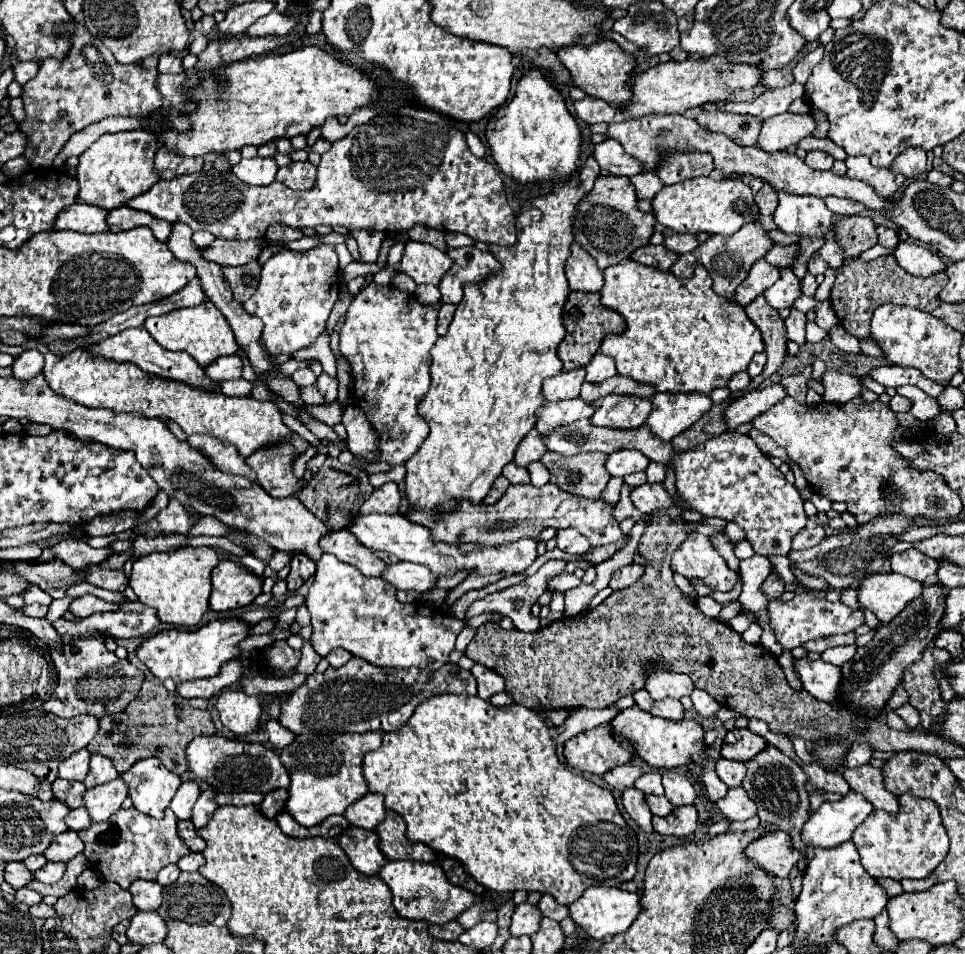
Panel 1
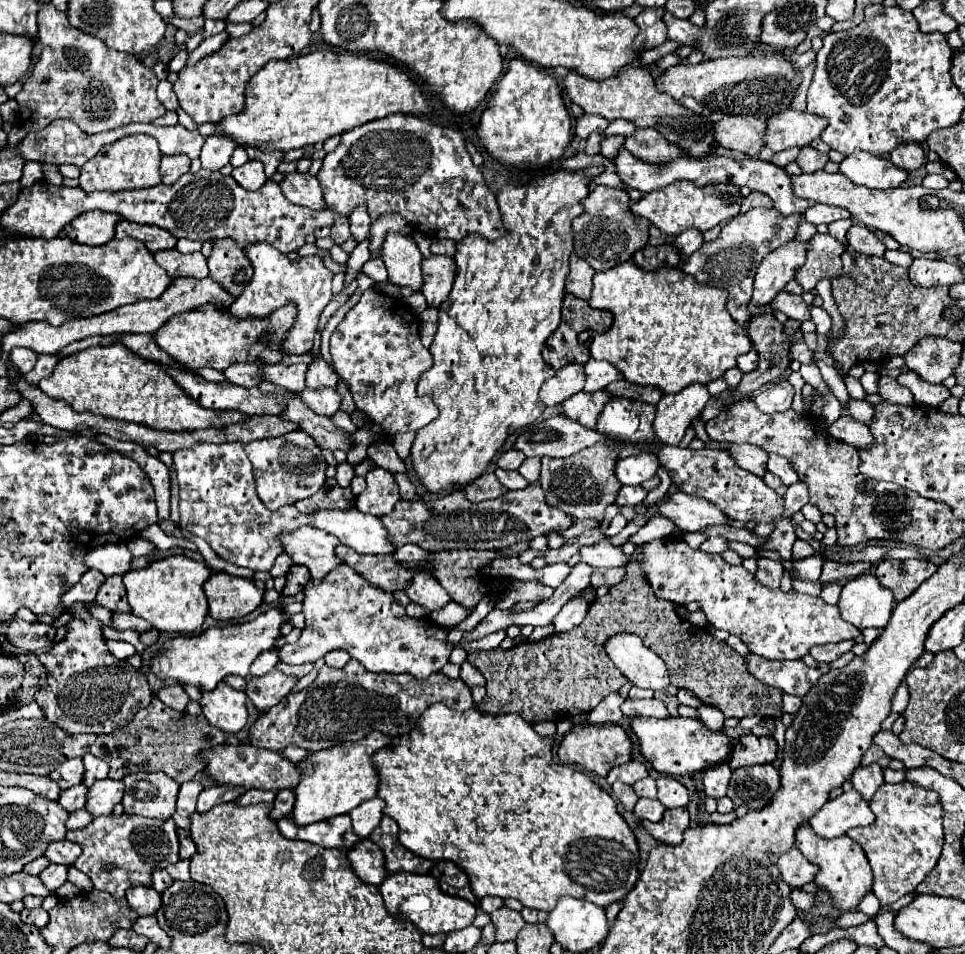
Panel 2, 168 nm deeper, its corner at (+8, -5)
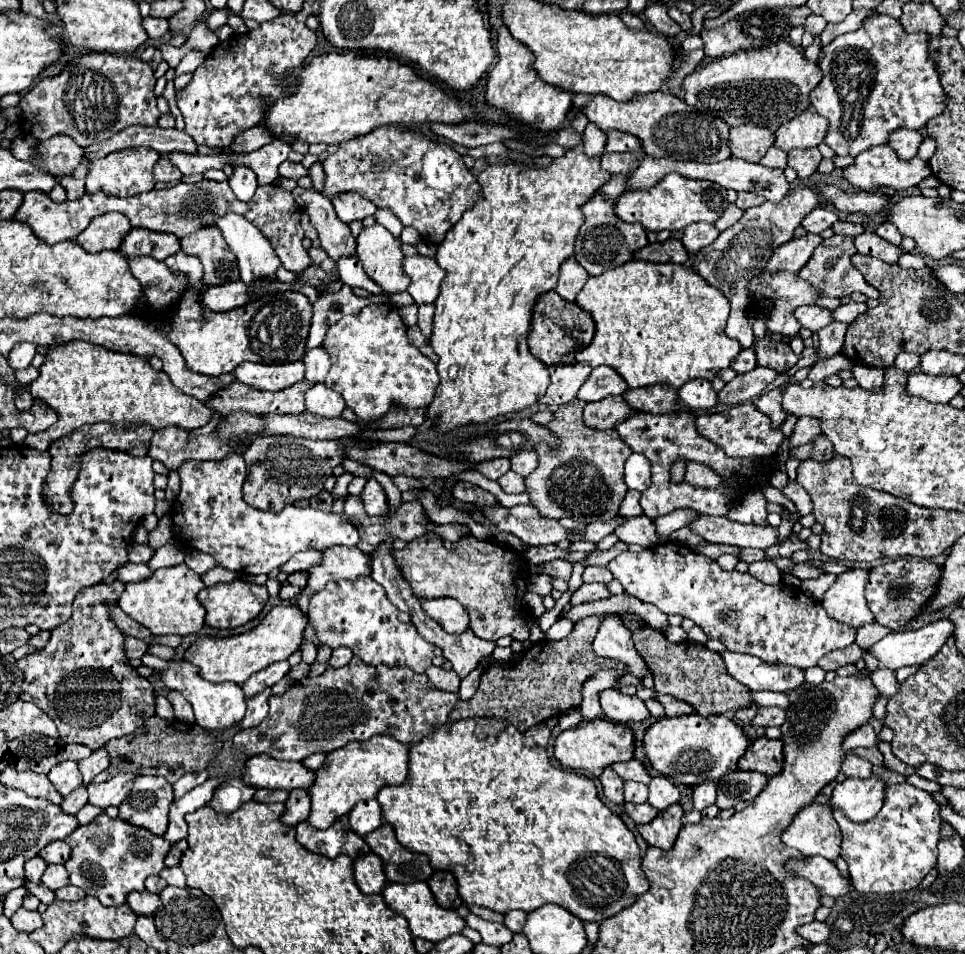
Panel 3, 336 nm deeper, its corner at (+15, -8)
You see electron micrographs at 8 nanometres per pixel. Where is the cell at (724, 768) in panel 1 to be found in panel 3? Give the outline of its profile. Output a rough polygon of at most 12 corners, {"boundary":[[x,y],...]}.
{"boundary":[[714,782],[694,786],[692,802],[696,810],[714,804]]}

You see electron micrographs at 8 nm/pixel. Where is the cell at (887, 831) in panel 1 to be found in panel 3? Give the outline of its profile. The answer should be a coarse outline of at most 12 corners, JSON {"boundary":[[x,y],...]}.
{"boundary":[[888,786],[868,822],[832,816],[860,892],[914,890],[936,864],[932,794]]}

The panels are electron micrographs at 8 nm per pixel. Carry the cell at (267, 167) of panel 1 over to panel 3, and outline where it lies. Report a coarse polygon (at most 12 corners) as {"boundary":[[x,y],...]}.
{"boundary":[[234,168],[230,182],[236,198],[248,202],[258,188],[256,174]]}

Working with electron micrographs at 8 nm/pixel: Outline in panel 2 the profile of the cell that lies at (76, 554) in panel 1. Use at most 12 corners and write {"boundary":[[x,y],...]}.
{"boundary":[[105,543],[83,557],[105,577],[127,573],[133,555],[125,543]]}

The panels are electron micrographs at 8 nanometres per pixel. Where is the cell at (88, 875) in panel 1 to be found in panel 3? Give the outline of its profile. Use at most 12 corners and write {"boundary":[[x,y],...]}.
{"boundary":[[64,886],[56,892],[58,900],[82,900],[80,888]]}

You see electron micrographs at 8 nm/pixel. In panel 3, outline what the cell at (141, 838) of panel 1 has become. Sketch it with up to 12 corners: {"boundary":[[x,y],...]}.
{"boundary":[[106,814],[76,828],[70,884],[120,906],[160,874],[164,838]]}

